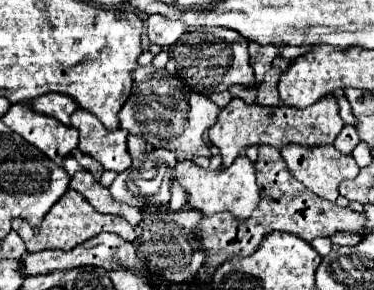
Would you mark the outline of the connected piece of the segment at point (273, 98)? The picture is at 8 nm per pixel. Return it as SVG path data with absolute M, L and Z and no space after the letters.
M271 69L271 71L265 75L265 79L263 79L263 83L261 83L259 91L257 91L259 97L257 97L255 103L259 103L259 105L271 105L271 107L275 107L275 105L281 103L279 91L277 91L279 75L281 75L281 69Z

